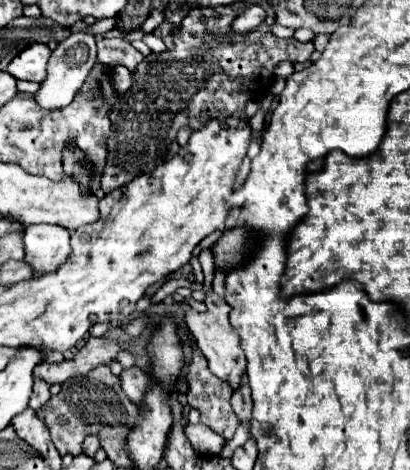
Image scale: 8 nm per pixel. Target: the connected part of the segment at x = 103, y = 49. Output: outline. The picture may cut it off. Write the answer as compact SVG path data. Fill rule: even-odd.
M102 38L97 43L97 60L104 64L112 64L118 62L122 66L126 66L130 72L134 72L134 68L138 68L138 64L144 60L144 56L126 40L118 40L118 38Z

